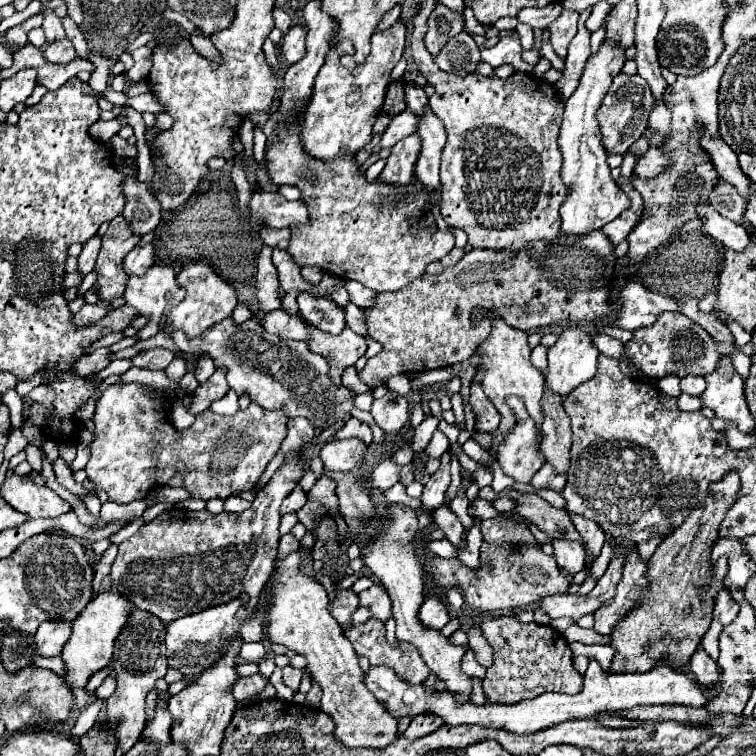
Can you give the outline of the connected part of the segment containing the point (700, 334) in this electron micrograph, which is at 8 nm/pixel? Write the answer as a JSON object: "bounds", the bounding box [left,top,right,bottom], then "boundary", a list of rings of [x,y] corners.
{"bounds":[624,313,720,379],"boundary":[[[662,313],[656,321],[656,325],[634,331],[632,341],[624,345],[626,357],[644,371],[646,377],[660,379],[666,375],[706,375],[716,369],[716,363],[720,359],[716,341],[694,321],[690,321],[682,313]]]}

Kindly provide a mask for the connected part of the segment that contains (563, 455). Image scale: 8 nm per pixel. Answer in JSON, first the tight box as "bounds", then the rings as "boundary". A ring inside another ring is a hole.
{"bounds":[542,391,572,473],"boundary":[[[544,391],[542,399],[542,453],[546,461],[550,461],[556,471],[566,473],[570,467],[570,445],[572,445],[572,431],[570,419],[562,409],[562,397],[552,395],[552,391]]]}

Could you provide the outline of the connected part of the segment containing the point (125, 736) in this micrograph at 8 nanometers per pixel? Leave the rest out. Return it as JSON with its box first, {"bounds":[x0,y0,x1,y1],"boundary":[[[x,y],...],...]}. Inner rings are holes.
{"bounds":[106,609,168,753],"boundary":[[[134,609],[128,615],[128,623],[124,625],[124,631],[120,631],[116,643],[114,643],[114,657],[112,657],[112,669],[116,673],[118,689],[116,693],[106,701],[106,707],[110,711],[110,719],[122,717],[122,723],[116,725],[116,737],[118,747],[126,753],[132,749],[132,745],[140,739],[142,729],[146,727],[146,695],[154,687],[154,683],[166,675],[168,661],[164,655],[164,623],[154,617],[148,611]]]}

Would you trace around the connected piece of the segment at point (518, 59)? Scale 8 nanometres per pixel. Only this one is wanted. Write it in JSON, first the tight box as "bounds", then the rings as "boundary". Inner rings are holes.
{"bounds":[482,31,532,75],"boundary":[[[512,31],[510,35],[502,37],[500,43],[492,49],[482,49],[482,59],[486,63],[490,63],[492,67],[500,67],[500,65],[512,65],[514,71],[528,71],[528,75],[532,73],[532,65],[528,65],[522,59],[522,45],[520,45],[520,35],[518,31]]]}

